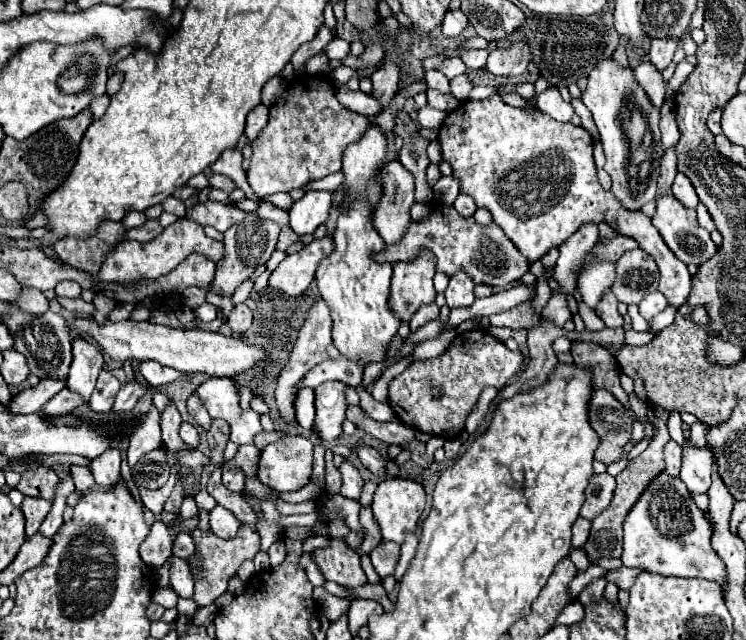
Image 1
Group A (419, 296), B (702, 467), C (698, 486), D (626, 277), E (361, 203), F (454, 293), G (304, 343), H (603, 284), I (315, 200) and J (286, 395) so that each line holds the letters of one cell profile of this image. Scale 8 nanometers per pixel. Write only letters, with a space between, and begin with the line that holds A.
A
B C
D
E
F
G J
H
I

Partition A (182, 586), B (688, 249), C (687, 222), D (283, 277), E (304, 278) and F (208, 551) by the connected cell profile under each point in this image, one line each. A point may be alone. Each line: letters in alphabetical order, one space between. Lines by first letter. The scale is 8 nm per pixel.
A
B C
D E
F

